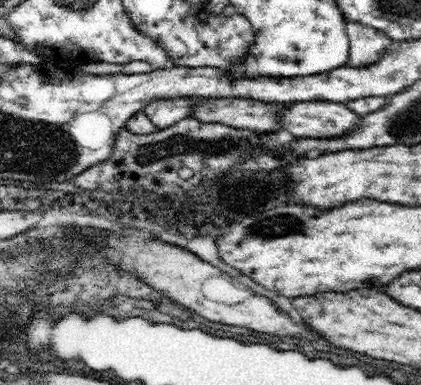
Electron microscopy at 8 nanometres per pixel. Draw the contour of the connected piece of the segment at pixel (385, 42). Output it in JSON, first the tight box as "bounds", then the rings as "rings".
{"bounds":[345,21,395,66],"rings":[[[347,21],[345,29],[349,38],[348,66],[370,66],[395,43],[386,33],[356,21]]]}

